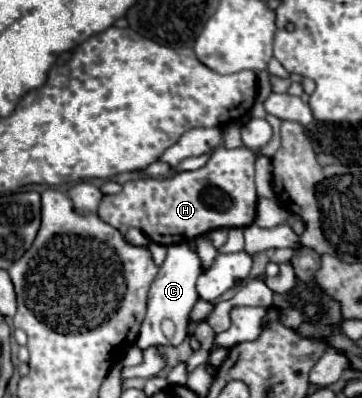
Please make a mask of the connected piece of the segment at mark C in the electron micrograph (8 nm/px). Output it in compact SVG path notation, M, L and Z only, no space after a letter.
M189 244L167 246L167 258L159 266L159 274L155 276L151 290L149 290L147 316L141 324L141 332L135 342L138 348L144 350L149 347L149 344L177 346L187 338L187 316L199 298L195 290L195 282L201 272L203 272L203 264L197 252L189 248Z

